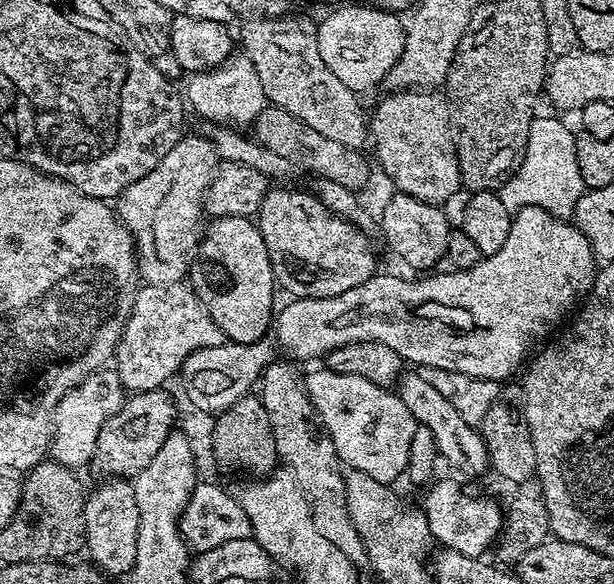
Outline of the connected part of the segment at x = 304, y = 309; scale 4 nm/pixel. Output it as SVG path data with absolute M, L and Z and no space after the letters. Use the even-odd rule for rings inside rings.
M530 206L513 214L508 239L504 239L504 247L500 247L500 251L483 257L476 267L449 272L422 275L419 281L375 275L360 283L360 287L352 287L340 295L287 300L287 305L282 310L279 308L273 318L272 338L287 353L283 353L287 358L299 362L309 357L325 358L332 350L345 345L379 341L384 343L384 347L392 347L403 362L410 364L411 361L414 364L411 366L443 369L502 383L505 377L523 368L535 346L549 338L567 320L566 312L570 308L573 310L589 294L596 276L596 262L594 249L577 225Z

